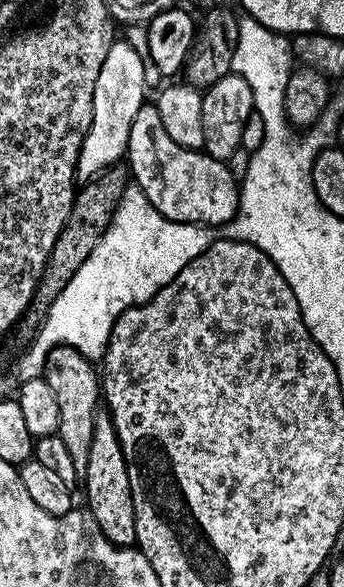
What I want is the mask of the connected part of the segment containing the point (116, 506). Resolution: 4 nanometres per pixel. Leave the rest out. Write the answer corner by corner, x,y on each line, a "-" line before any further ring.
98,411
95,418
95,426
91,434
91,454
87,458
87,470
83,473
83,488
85,484
85,496
89,499
87,511
93,515
95,522
103,530
103,534
113,544
133,546
137,543
137,531
135,530
135,510
133,509
133,495
129,489
129,475
125,465
125,456
121,452
121,443
117,437
117,427
113,425
113,418
108,411

